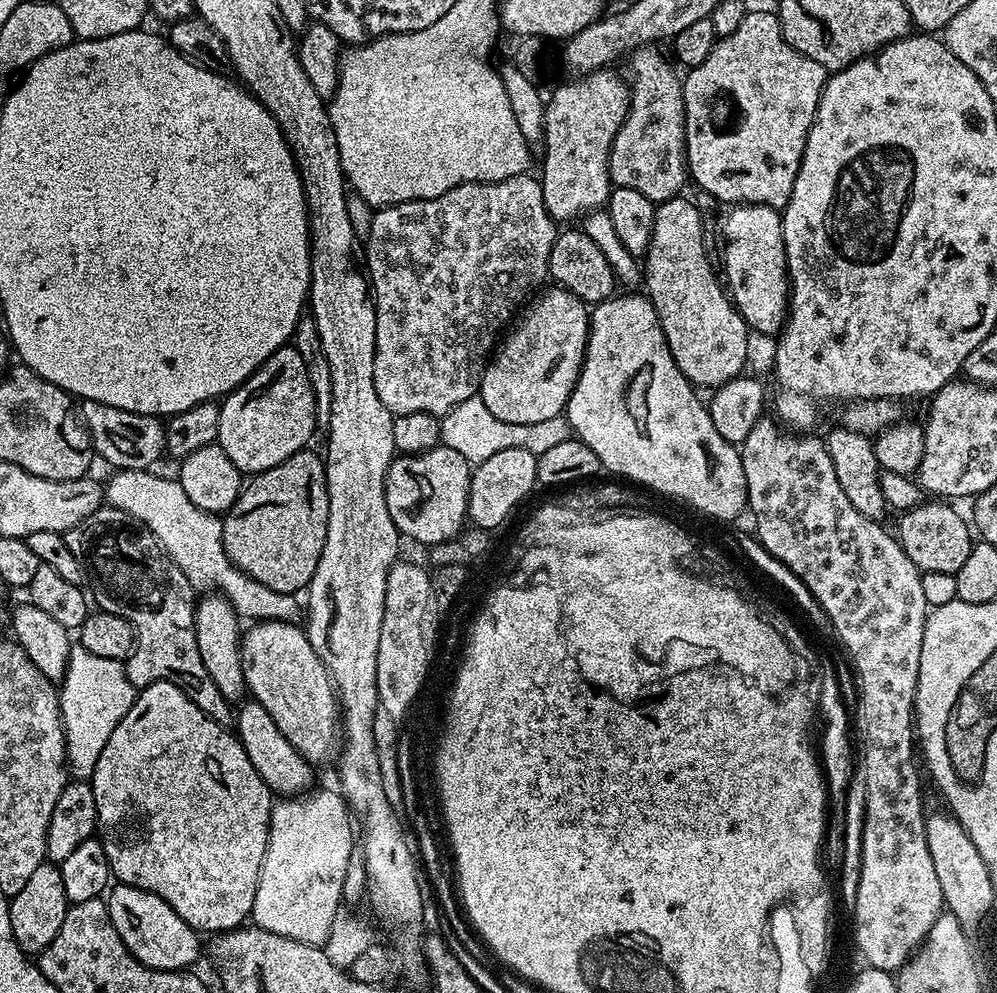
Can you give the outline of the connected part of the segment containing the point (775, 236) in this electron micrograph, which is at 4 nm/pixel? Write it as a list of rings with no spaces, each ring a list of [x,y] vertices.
[[[761,204],[729,207],[720,224],[724,239],[722,280],[732,305],[753,333],[779,337],[788,315],[788,267],[784,245],[784,218],[777,209]]]

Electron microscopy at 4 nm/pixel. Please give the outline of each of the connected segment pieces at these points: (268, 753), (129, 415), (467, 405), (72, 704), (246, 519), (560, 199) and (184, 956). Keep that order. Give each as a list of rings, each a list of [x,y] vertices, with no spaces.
[[[248,698],[235,709],[235,714],[234,735],[246,750],[254,770],[258,770],[258,778],[266,782],[272,793],[280,798],[290,798],[305,793],[313,787],[313,765],[309,764],[306,758],[302,758],[302,754],[298,754],[298,750],[290,746],[290,742],[286,742],[286,734],[282,734],[278,726],[274,726],[274,718],[266,714],[266,706]]]
[[[85,400],[79,405],[78,416],[87,431],[95,455],[113,464],[113,469],[148,470],[160,455],[165,455],[166,424],[159,416],[134,414],[130,410],[118,410],[118,406],[106,406],[93,400]]]
[[[480,395],[466,398],[454,410],[450,410],[439,421],[440,440],[450,450],[458,450],[462,458],[468,460],[469,465],[475,466],[486,462],[498,450],[530,450],[536,457],[546,454],[558,442],[566,442],[573,435],[572,427],[568,425],[563,415],[549,418],[546,422],[530,422],[530,426],[518,426],[510,422],[502,422],[502,418],[494,418],[490,410],[486,410],[486,402],[482,402]]]
[[[79,646],[73,647],[68,659],[68,669],[64,675],[64,683],[59,685],[60,717],[64,723],[64,740],[66,742],[66,754],[68,755],[68,770],[75,779],[91,781],[94,774],[94,766],[98,766],[98,758],[114,734],[114,726],[126,718],[130,706],[136,701],[138,689],[132,685],[128,677],[128,669],[121,661],[110,658],[98,658],[98,654],[90,654],[90,650]]]
[[[301,450],[295,452],[290,458],[286,458],[286,462],[282,462],[278,466],[274,466],[265,472],[257,472],[251,477],[252,480],[243,485],[240,489],[240,497],[234,502],[234,506],[229,508],[223,517],[224,522],[224,545],[226,546],[226,554],[239,566],[246,574],[250,574],[250,578],[254,578],[258,582],[262,582],[262,586],[270,586],[270,590],[278,590],[279,592],[290,592],[300,594],[307,589],[308,584],[314,578],[314,570],[318,570],[318,558],[322,558],[322,546],[326,542],[326,526],[328,525],[328,515],[330,514],[330,498],[328,497],[328,483],[326,482],[326,470],[321,453],[308,452],[309,450]]]
[[[599,70],[581,75],[579,78],[568,78],[572,80],[566,81],[552,97],[548,96],[544,105],[544,135],[542,139],[542,147],[544,146],[544,173],[539,173],[538,179],[542,186],[546,210],[552,215],[552,219],[557,222],[563,222],[563,220],[575,220],[576,222],[588,215],[589,212],[603,209],[608,203],[608,196],[612,193],[614,185],[608,173],[608,159],[610,158],[610,150],[612,149],[614,138],[618,134],[622,122],[628,117],[628,109],[630,107],[630,88],[627,88],[620,81],[618,73],[612,71],[616,70]]]
[[[116,882],[106,893],[106,903],[110,922],[114,922],[114,930],[118,930],[118,938],[122,938],[126,950],[130,950],[130,954],[146,967],[178,972],[191,969],[192,963],[199,958],[201,937],[196,929],[182,922],[171,906],[158,898],[158,894]]]

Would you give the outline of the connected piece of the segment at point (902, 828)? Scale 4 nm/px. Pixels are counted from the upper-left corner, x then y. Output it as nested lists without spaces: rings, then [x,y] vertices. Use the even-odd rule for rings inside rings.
[[[762,418],[754,422],[754,430],[746,434],[744,441],[738,445],[740,457],[742,458],[742,470],[746,474],[746,486],[748,487],[748,502],[746,508],[754,512],[757,519],[757,530],[755,537],[760,541],[762,547],[771,555],[788,567],[794,575],[801,579],[810,594],[821,603],[823,610],[829,615],[833,622],[835,635],[848,647],[848,656],[852,659],[852,668],[856,671],[856,712],[854,708],[854,736],[858,744],[864,748],[863,754],[859,755],[868,764],[868,784],[866,786],[866,798],[864,806],[864,831],[861,834],[861,870],[858,878],[857,888],[854,891],[856,897],[856,944],[864,955],[864,964],[870,968],[877,968],[883,972],[895,973],[904,967],[912,959],[917,948],[924,943],[928,932],[934,926],[934,922],[945,911],[944,899],[942,898],[942,886],[938,883],[938,873],[934,871],[934,861],[930,859],[930,846],[926,846],[926,807],[924,800],[920,797],[920,778],[916,774],[918,760],[912,757],[914,752],[914,709],[916,706],[916,683],[918,682],[918,666],[922,658],[922,634],[928,621],[929,607],[922,590],[922,578],[920,569],[906,558],[906,550],[902,550],[899,539],[892,536],[880,525],[879,519],[863,516],[846,498],[842,486],[838,486],[838,474],[834,474],[834,462],[830,462],[830,454],[824,446],[824,441],[816,434],[797,434],[792,430],[785,430],[775,419]]]

